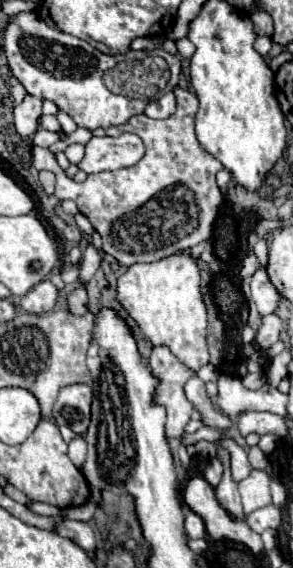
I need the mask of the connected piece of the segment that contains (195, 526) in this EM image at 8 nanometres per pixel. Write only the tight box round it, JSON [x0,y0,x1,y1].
[184,509,206,539]

